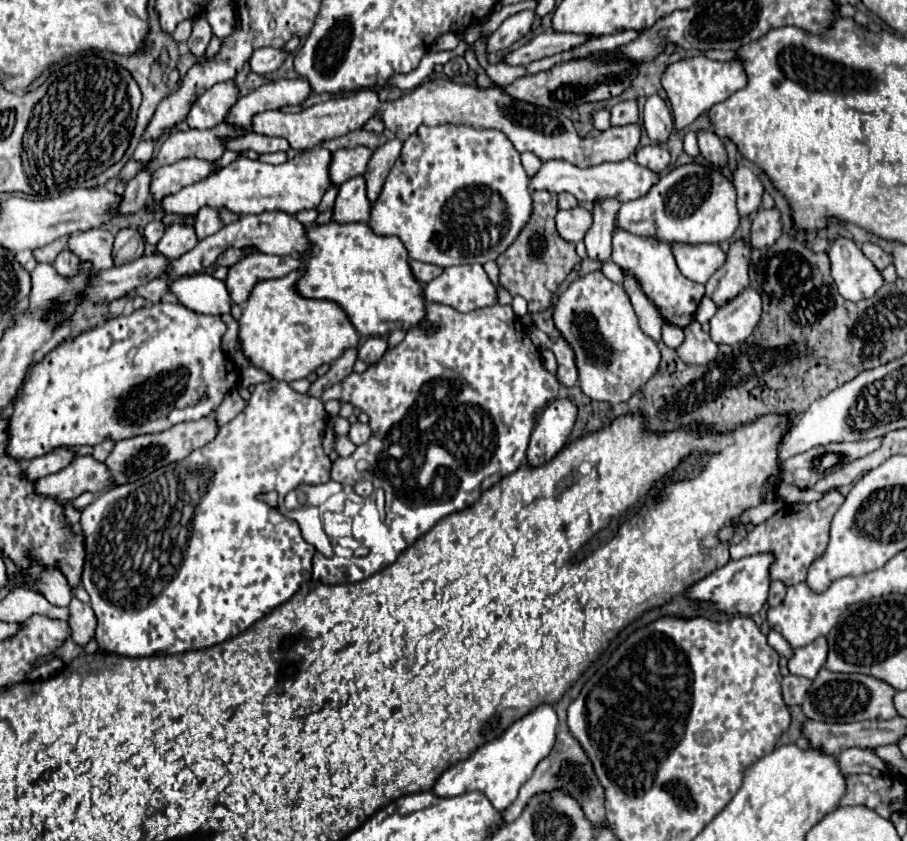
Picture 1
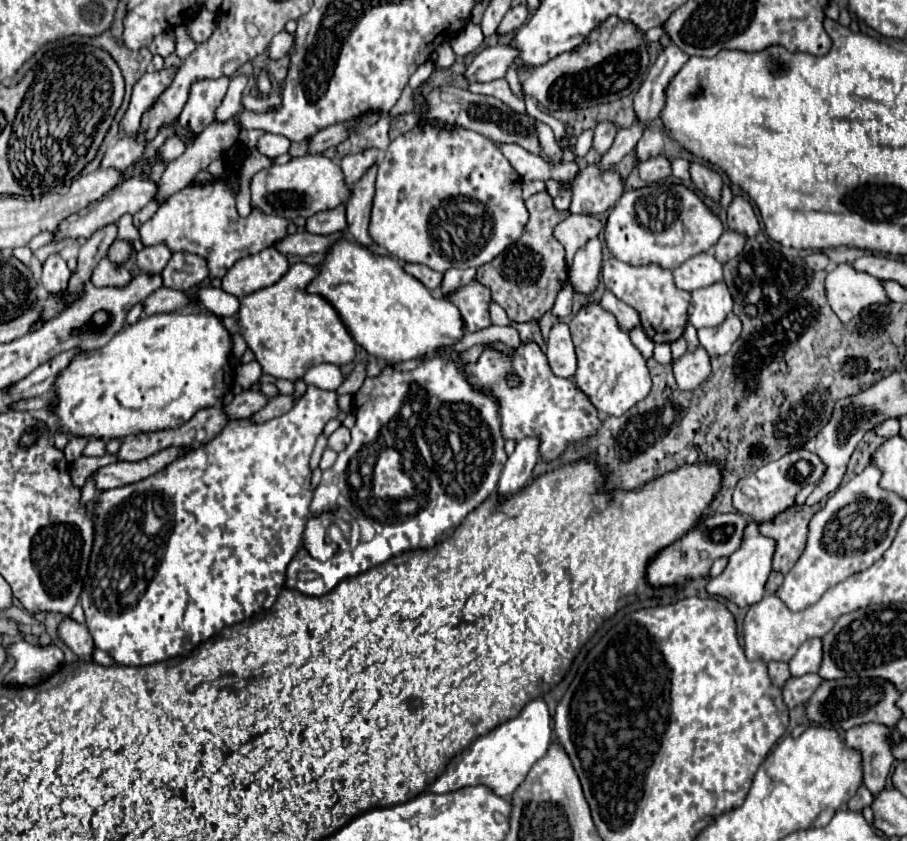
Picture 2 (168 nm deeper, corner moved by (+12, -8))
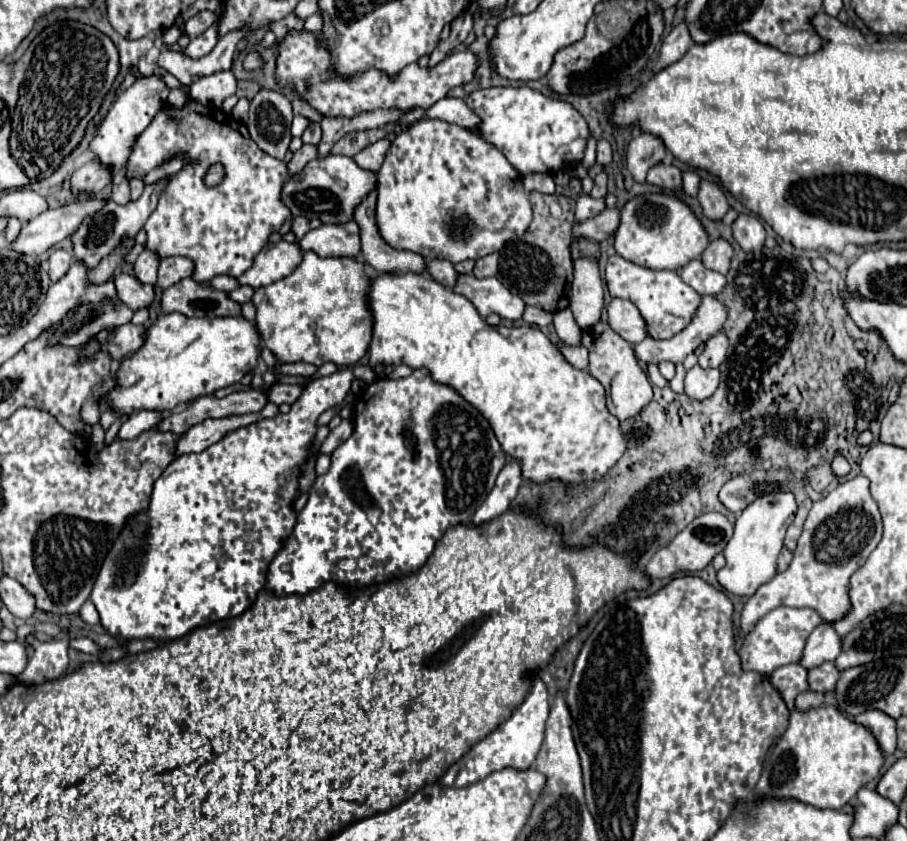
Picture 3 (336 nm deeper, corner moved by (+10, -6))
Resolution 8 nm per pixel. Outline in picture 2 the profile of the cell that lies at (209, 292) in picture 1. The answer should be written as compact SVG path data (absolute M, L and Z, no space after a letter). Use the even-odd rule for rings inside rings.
M212 286L210 288L202 288L202 290L198 290L198 294L194 298L200 300L200 304L208 312L212 312L216 316L222 316L222 318L224 316L234 316L238 312L238 308L240 308L238 298L230 296L222 288L212 288Z

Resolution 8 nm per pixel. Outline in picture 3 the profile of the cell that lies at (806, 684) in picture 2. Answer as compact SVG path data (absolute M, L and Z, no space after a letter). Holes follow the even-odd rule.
M824 662L822 666L808 670L808 690L830 692L830 690L834 690L838 676L840 676L840 672L836 670L834 662Z

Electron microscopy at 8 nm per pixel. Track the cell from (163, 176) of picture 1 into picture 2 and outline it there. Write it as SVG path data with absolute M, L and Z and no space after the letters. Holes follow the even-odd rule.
M130 178L130 180L114 186L110 192L106 192L106 196L98 198L94 204L88 204L86 208L82 208L82 212L76 212L74 216L68 216L66 220L62 220L62 224L58 224L58 228L54 228L54 232L52 232L54 234L52 242L64 240L64 238L90 238L94 232L98 232L106 224L118 222L120 216L124 216L126 212L136 214L140 208L144 208L154 198L154 194L156 194L156 182Z

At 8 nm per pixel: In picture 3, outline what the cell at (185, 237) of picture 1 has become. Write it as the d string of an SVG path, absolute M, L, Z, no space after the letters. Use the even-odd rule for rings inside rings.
M144 250L136 262L134 262L134 272L136 272L136 278L144 284L156 284L156 274L158 274L158 266L160 266L160 256L152 250Z

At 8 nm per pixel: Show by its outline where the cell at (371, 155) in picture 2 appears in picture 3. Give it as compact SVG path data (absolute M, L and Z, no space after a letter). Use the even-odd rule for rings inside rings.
M384 138L380 142L374 142L372 146L364 148L360 154L354 156L354 162L362 168L362 170L370 170L370 172L378 172L378 168L382 166L384 162L384 154L390 146L390 140Z

